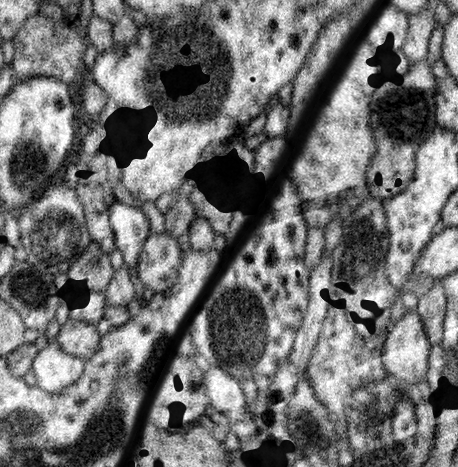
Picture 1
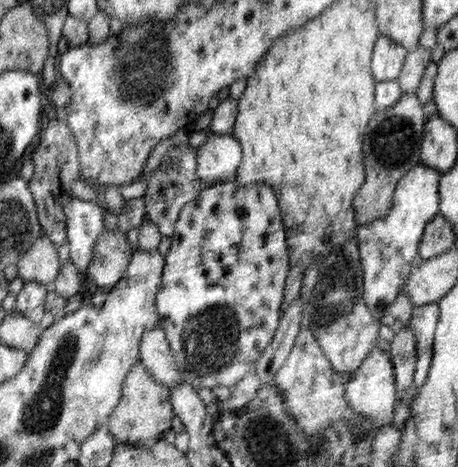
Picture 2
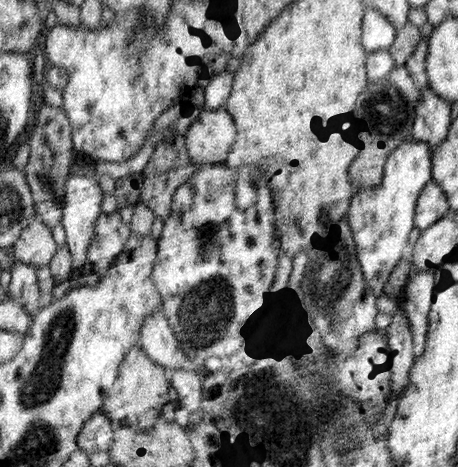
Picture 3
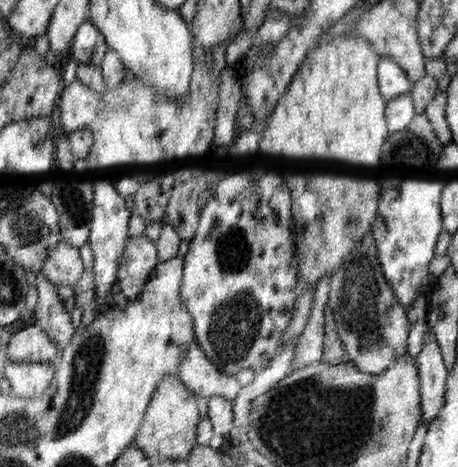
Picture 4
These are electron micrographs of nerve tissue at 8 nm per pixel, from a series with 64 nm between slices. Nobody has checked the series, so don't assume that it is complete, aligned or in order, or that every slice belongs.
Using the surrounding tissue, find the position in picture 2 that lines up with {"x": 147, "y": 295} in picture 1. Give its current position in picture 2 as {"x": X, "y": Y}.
{"x": 95, "y": 287}

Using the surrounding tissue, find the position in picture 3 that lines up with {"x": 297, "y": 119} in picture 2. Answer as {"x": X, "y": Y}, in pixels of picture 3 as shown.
{"x": 289, "y": 91}

